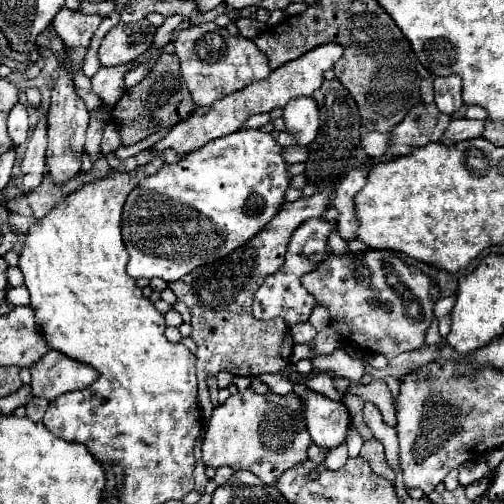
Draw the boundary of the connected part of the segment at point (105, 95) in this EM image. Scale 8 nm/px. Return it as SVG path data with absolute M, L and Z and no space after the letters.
M139 58L133 60L133 62L121 64L121 66L99 68L99 72L91 78L93 90L97 92L97 96L101 96L105 100L105 104L115 106L117 100L123 96L123 92L125 92L125 84L123 84L125 74L133 68L135 62L139 62Z

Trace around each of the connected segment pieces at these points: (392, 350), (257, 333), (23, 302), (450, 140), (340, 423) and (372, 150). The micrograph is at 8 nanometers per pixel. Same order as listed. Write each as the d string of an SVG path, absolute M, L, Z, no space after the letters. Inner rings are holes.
M369 250L363 256L329 256L325 264L301 278L303 286L325 306L331 314L331 326L351 346L361 346L367 352L395 358L401 352L419 350L425 344L425 332L433 320L433 306L439 300L439 288L419 268L403 264L403 260L389 250Z
M333 186L321 190L319 194L299 198L295 202L287 202L285 208L265 226L261 236L255 236L245 244L245 248L237 248L227 258L217 260L213 264L195 268L189 276L169 284L175 296L191 308L193 320L193 342L197 344L197 380L199 380L199 408L205 418L211 416L213 404L209 400L207 378L219 372L231 372L235 376L263 376L263 374L281 374L285 378L299 374L291 364L293 338L291 330L281 318L273 318L269 322L255 320L251 314L251 300L263 280L275 274L283 266L285 250L291 240L295 228L303 222L323 216L331 206ZM289 370L289 372L287 372Z
M25 286L21 288L7 288L7 302L15 306L27 306L29 304L29 292Z
M467 118L453 120L447 126L445 134L441 136L441 144L451 146L451 144L457 144L461 140L477 138L477 136L481 136L481 132L483 132L483 122L481 120L467 120Z
M295 384L295 392L303 400L307 430L313 442L325 450L345 444L351 424L351 412L347 410L347 406L309 390L305 384Z
M365 132L361 138L361 148L365 154L369 154L371 158L379 158L385 154L387 150L387 140L389 134L379 134L379 132Z

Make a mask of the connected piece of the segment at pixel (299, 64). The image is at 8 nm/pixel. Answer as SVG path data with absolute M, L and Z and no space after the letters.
M339 44L317 46L315 50L299 56L297 60L291 60L285 66L273 70L269 74L269 78L259 80L259 82L253 82L253 84L249 84L249 88L243 88L241 92L233 92L233 94L229 94L229 96L213 102L211 106L195 108L193 114L187 120L183 120L181 124L173 126L169 130L169 134L165 138L161 138L153 146L153 150L163 152L167 148L173 148L177 154L195 152L195 150L203 148L205 144L209 144L211 140L217 140L221 136L227 136L227 134L237 132L249 116L271 112L275 108L285 108L285 104L291 98L297 98L297 96L311 96L323 84L323 72L329 70L329 68L333 68L333 64L341 58L341 54L343 54L343 48Z

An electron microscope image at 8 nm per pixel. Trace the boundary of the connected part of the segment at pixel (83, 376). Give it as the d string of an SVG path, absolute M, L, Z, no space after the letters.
M49 350L29 370L31 394L45 400L55 400L57 396L71 390L83 390L91 386L99 376L91 366L55 350Z

